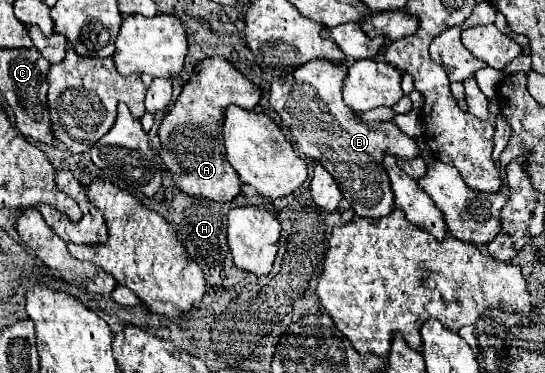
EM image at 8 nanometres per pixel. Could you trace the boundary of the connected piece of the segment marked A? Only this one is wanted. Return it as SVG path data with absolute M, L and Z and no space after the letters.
M214 56L214 58L204 58L194 66L194 72L190 80L182 86L180 96L176 98L172 110L164 116L160 128L158 128L158 138L162 142L160 156L170 170L176 186L188 194L188 196L204 196L216 202L228 202L240 194L240 178L234 174L234 168L224 156L224 142L222 142L222 118L224 110L230 104L236 104L240 108L252 110L260 100L260 90L256 84L252 84L246 76L242 76L226 58Z

